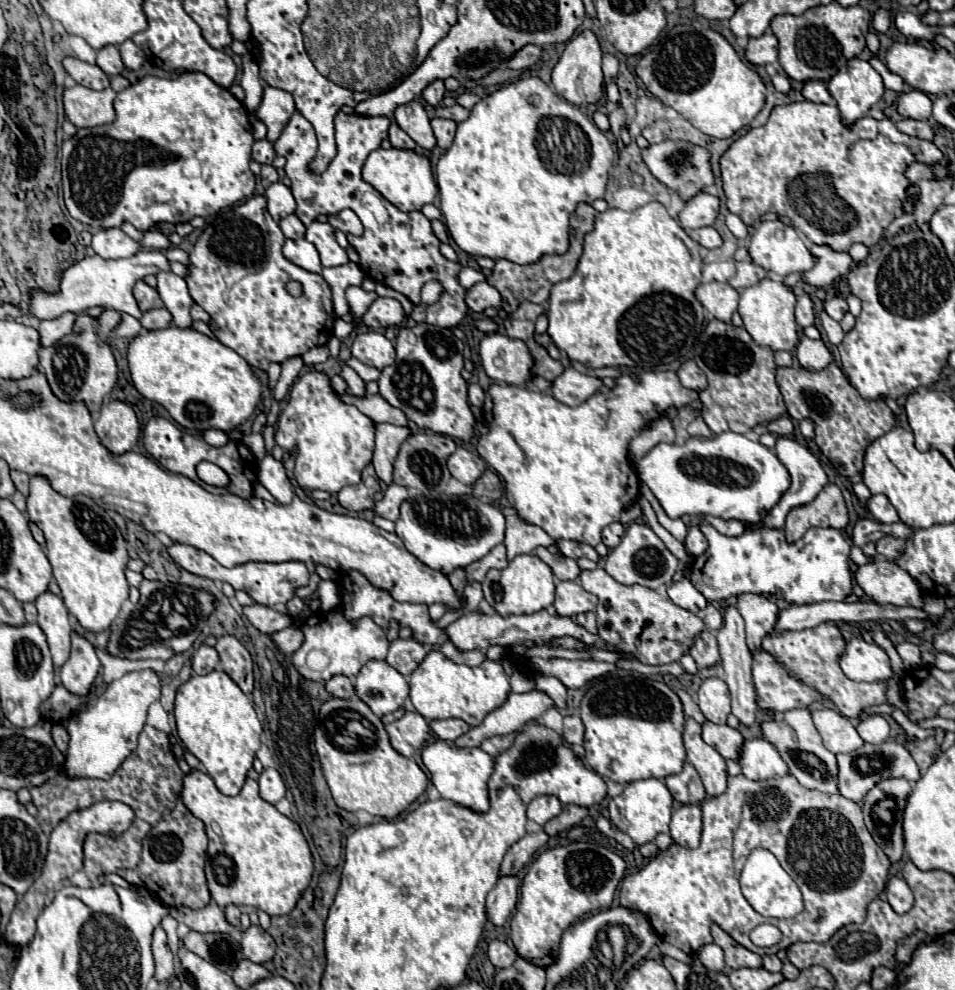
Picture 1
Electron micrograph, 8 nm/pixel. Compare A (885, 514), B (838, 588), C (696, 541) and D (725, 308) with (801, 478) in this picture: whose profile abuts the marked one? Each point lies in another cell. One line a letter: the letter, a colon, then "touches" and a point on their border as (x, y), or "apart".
A: apart
B: touches (769, 528)
C: apart
D: apart

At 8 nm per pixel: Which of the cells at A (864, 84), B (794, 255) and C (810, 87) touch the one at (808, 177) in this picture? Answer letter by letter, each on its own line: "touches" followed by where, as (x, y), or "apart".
A: touches (842, 121)
B: touches (793, 226)
C: touches (819, 102)

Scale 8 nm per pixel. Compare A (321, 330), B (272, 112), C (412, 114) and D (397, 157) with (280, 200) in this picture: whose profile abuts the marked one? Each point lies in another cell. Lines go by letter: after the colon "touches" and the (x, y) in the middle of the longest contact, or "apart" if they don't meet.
A: touches (266, 199)
B: apart
C: apart
D: apart

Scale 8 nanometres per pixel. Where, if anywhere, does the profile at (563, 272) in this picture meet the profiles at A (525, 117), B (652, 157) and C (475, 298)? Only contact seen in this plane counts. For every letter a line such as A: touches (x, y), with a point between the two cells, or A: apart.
A: touches (548, 253)
B: apart
C: touches (496, 290)

